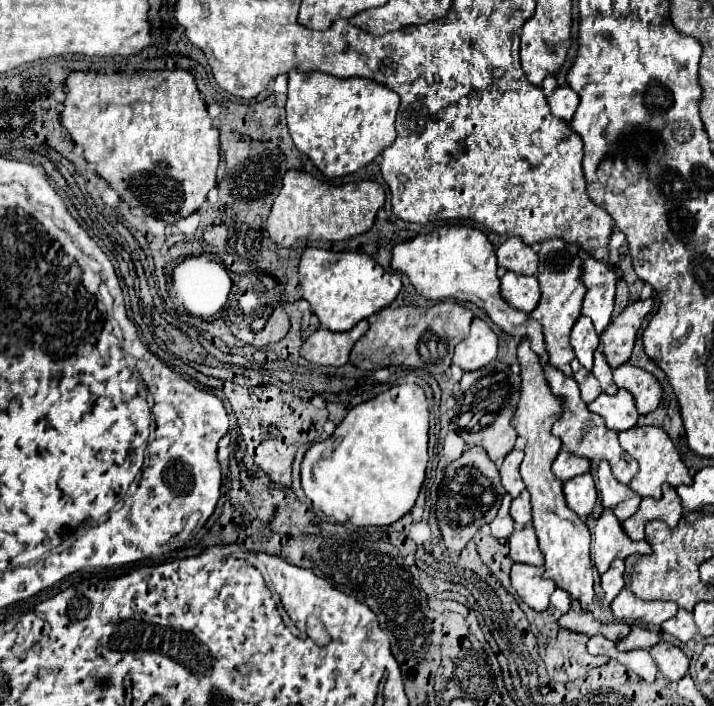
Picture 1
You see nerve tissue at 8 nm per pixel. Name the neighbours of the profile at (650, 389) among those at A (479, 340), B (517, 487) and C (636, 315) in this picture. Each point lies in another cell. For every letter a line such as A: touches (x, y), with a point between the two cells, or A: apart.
A: apart
B: apart
C: touches (620, 365)

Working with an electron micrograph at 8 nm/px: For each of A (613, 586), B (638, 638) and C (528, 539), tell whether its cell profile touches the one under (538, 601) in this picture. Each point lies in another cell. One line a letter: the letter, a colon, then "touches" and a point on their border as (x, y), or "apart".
A: apart
B: apart
C: touches (528, 563)

